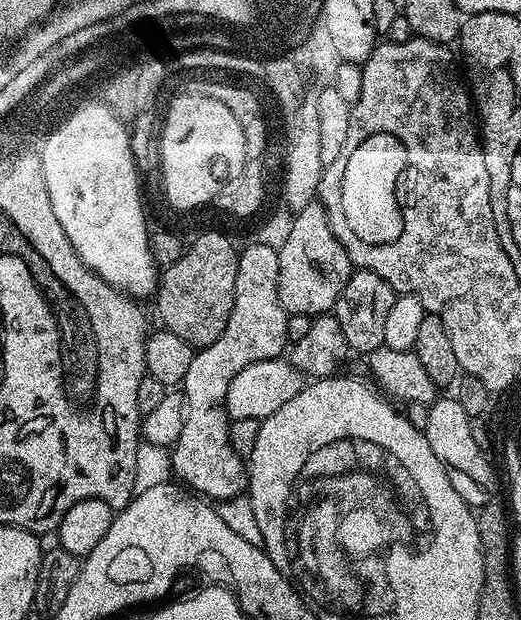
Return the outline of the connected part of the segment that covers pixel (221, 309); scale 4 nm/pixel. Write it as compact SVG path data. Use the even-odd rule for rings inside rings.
M201 233L192 242L188 242L185 254L175 263L164 266L160 270L155 298L157 297L157 313L168 332L179 335L194 350L207 347L223 335L223 327L227 327L227 319L231 315L231 307L235 303L235 271L237 270L238 246L233 246L221 233Z

